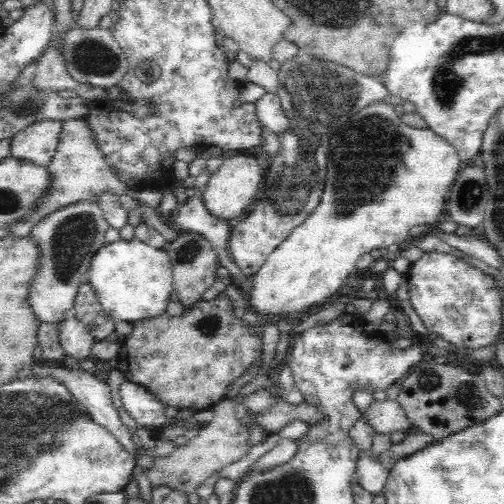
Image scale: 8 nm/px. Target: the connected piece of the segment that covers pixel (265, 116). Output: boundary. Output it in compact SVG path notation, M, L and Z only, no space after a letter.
M266 93L255 102L257 120L263 131L282 136L291 127L291 118L283 111L282 101L278 94Z

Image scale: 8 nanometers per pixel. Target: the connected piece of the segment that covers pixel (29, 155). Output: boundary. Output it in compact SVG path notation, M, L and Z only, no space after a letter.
M40 120L22 128L13 136L11 156L48 166L60 144L63 127L62 121Z

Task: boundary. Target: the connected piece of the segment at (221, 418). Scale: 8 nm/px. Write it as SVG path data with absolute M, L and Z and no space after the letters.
M224 399L212 406L213 417L210 422L200 425L198 434L182 445L175 446L173 452L167 456L152 454L152 468L146 470L152 486L166 484L171 490L190 494L198 486L206 482L216 472L240 460L249 450L248 427L240 422L240 416L233 412L232 401Z

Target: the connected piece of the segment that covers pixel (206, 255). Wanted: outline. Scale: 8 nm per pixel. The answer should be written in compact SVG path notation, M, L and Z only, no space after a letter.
M183 231L172 242L162 248L173 266L173 291L184 306L194 304L215 283L214 272L219 264L213 246L197 232Z

